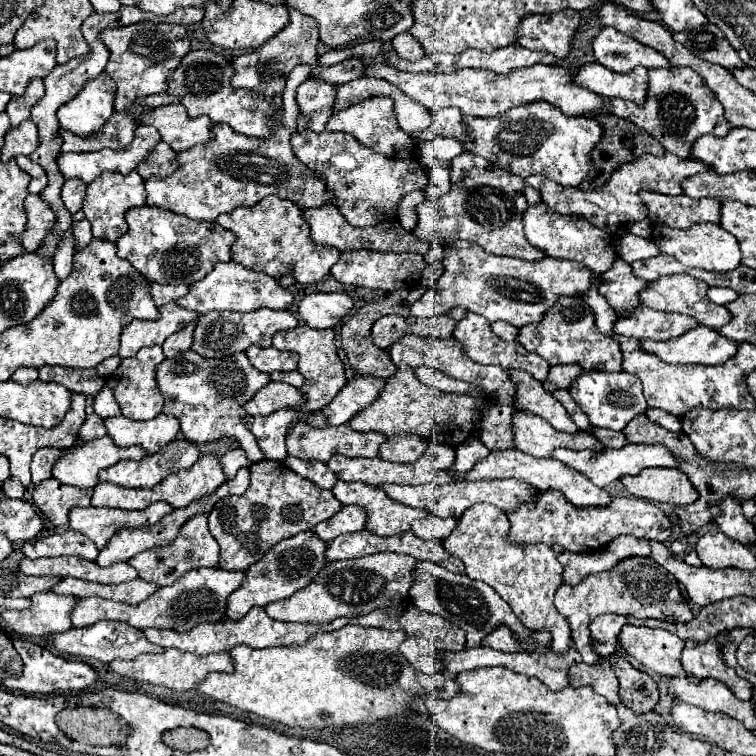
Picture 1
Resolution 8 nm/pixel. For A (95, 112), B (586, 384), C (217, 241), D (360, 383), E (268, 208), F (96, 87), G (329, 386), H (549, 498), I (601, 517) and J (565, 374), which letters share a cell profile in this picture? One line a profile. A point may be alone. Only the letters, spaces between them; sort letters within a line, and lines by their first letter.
A F
B
C
D
E
G
H I
J

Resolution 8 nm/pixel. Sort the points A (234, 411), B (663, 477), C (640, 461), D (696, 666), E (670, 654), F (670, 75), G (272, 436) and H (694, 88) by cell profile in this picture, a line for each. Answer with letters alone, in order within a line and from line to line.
A
B
C
D
E
F H
G

